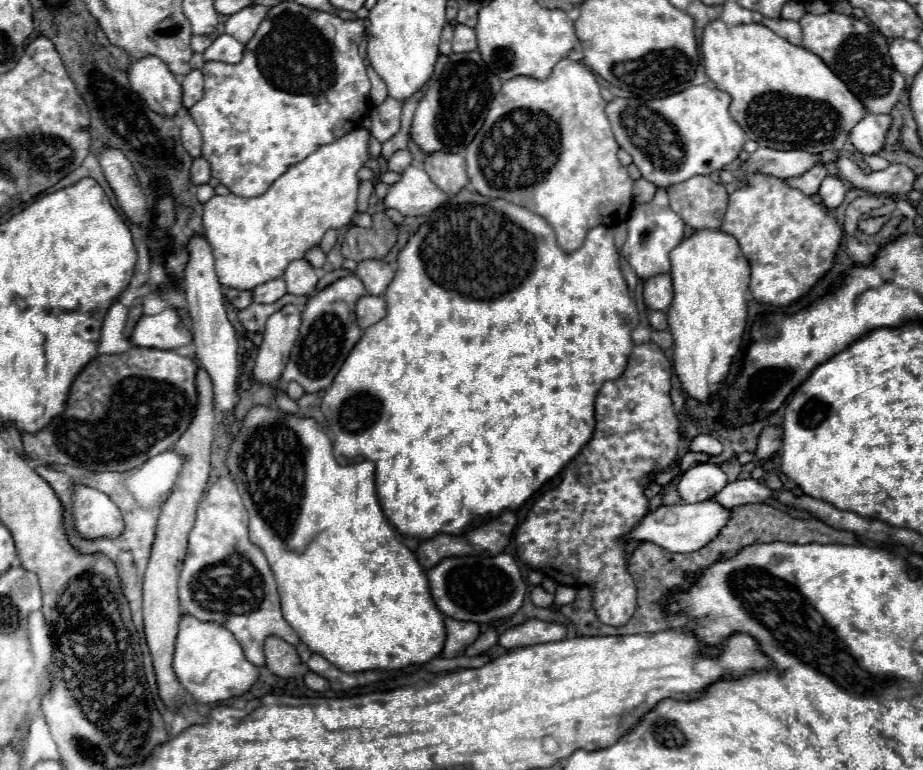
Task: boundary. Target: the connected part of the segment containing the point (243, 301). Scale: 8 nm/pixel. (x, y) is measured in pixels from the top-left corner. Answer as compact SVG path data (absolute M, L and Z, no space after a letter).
M228 288L228 290L224 290L224 296L236 310L244 310L252 304L252 294L250 292L240 292L240 290Z

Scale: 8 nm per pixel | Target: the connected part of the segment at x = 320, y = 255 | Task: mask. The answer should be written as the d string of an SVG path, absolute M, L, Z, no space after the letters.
M314 246L314 248L310 248L310 250L306 252L306 260L308 260L314 268L322 268L322 264L324 264L324 260L326 260L326 254L322 252L320 246Z

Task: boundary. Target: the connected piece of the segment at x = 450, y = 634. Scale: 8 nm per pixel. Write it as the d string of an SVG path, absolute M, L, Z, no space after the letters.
M446 618L446 642L440 656L442 658L462 656L464 650L478 638L478 634L480 634L478 624Z

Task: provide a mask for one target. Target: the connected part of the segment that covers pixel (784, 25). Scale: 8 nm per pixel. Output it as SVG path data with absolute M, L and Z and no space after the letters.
M764 18L762 24L768 26L772 32L776 32L778 36L786 38L790 44L796 44L796 46L802 44L802 28L800 28L798 22L794 22L794 20L782 20L782 18L776 18L776 20Z

